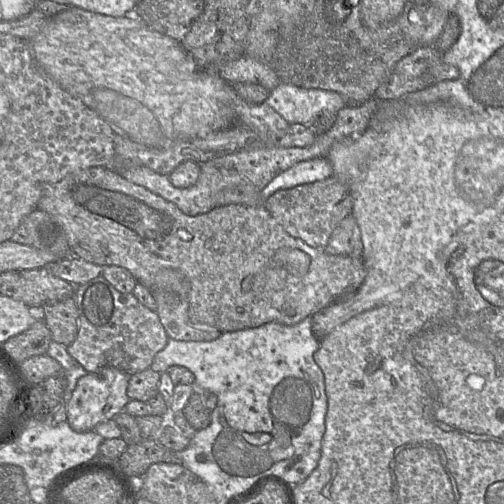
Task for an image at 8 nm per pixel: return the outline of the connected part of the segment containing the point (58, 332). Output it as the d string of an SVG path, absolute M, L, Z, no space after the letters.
M75 298L46 303L42 308L52 340L65 347L73 343L78 334L78 308Z

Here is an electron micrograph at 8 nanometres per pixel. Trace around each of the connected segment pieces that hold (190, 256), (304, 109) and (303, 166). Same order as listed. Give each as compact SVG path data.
M92 167L69 174L59 182L46 187L38 201L37 209L50 214L62 226L71 248L72 256L99 265L100 267L123 267L133 275L137 283L143 285L151 292L164 285L181 285L181 282L186 280L188 284L188 315L190 321L192 323L209 325L222 333L257 328L270 322L294 326L305 318L312 317L315 313L342 299L344 296L355 293L366 276L366 268L362 256L331 255L326 253L324 249L309 246L301 239L290 236L263 205L251 207L231 204L216 207L205 214L188 216L172 202L163 199L142 186L127 181L117 171L104 167Z
M279 83L265 102L290 124L303 125L311 123L322 111L338 113L349 105L337 92L286 83Z
M326 157L299 162L276 176L261 192L265 201L278 190L293 188L298 185L310 184L325 180L333 175L332 165Z

